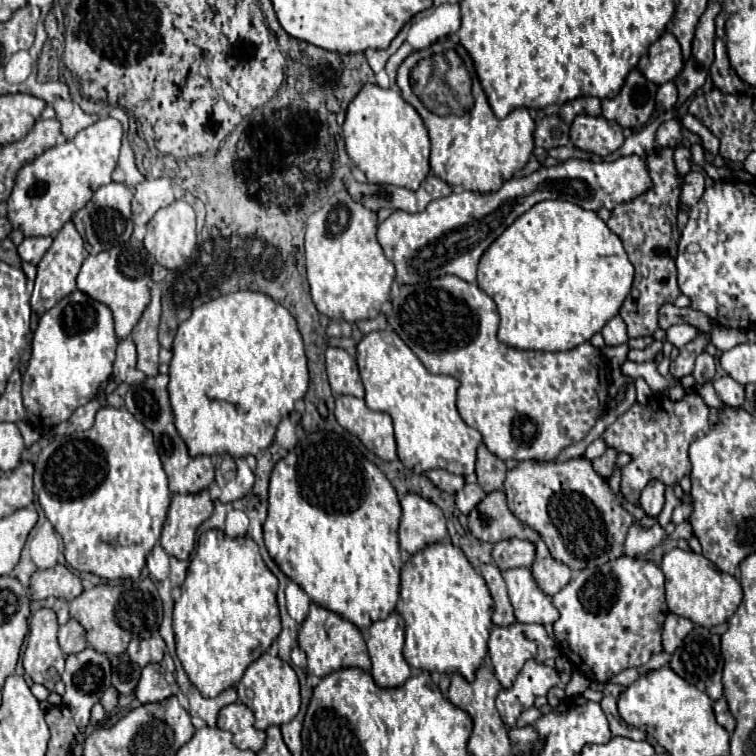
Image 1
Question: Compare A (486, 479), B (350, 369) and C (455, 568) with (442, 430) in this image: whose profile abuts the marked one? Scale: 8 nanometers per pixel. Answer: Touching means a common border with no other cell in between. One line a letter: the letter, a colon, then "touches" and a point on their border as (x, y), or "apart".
A: touches (475, 456)
B: touches (359, 375)
C: apart

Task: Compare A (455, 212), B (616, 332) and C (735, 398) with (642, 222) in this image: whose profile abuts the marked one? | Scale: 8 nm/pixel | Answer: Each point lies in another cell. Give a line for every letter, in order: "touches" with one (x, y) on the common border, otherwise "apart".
A: touches (643, 192)
B: touches (625, 325)
C: apart

